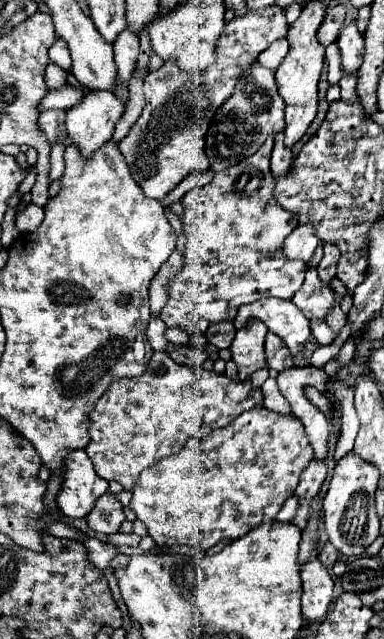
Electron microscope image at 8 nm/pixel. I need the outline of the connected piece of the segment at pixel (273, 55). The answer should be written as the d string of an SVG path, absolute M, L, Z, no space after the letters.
M287 39L275 41L275 43L271 43L265 51L261 51L261 53L259 53L259 61L263 63L263 67L269 67L271 71L275 71L275 69L281 65L281 61L285 59L287 49L289 49Z

